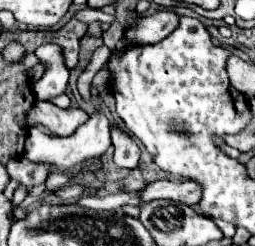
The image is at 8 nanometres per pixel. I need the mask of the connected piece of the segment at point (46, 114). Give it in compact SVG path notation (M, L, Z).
M38 101L28 109L28 127L44 125L54 135L72 135L84 121L88 113L82 109L58 109L50 101Z

